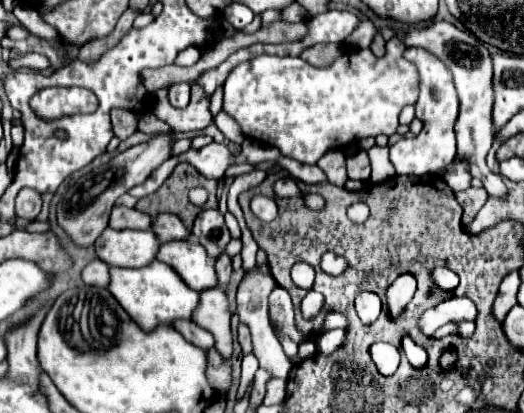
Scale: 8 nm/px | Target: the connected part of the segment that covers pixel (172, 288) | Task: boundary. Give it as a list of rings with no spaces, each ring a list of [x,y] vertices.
[[[152,261],[148,267],[140,269],[122,269],[122,267],[110,267],[110,293],[116,297],[116,301],[128,311],[134,321],[150,331],[158,325],[172,325],[176,319],[192,319],[194,307],[198,307],[200,293],[190,289],[180,275],[162,261]]]

